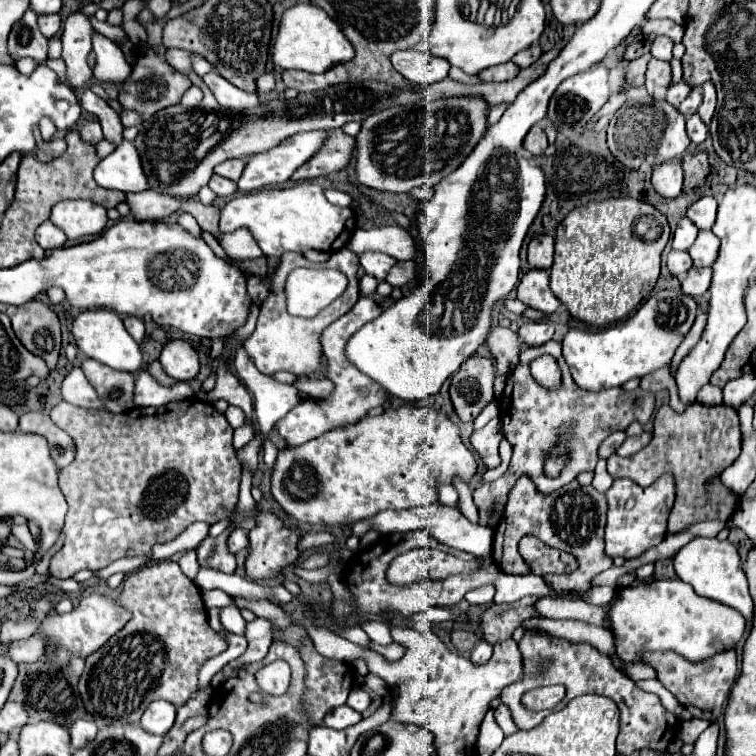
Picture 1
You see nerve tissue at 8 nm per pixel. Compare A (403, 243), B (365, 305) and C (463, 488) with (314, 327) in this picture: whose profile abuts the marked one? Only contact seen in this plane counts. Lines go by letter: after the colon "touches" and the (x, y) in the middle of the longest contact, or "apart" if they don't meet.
A: touches (351, 251)
B: touches (327, 327)
C: apart

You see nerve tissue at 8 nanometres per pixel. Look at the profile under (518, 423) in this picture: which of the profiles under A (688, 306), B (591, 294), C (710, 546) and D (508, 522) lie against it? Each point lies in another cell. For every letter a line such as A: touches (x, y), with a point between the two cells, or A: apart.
A: touches (577, 383)
B: apart
C: apart
D: touches (534, 487)

